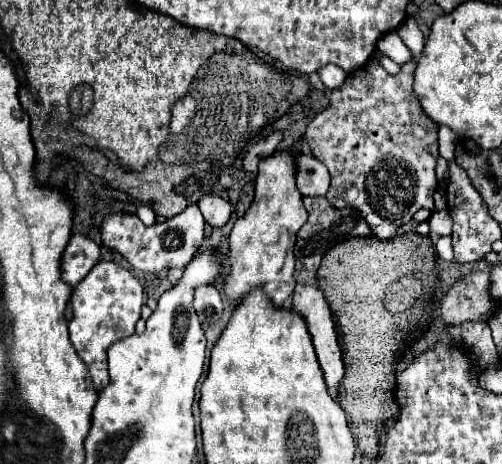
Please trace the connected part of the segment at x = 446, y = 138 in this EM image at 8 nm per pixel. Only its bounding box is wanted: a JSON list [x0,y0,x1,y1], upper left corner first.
[438,126,458,162]

